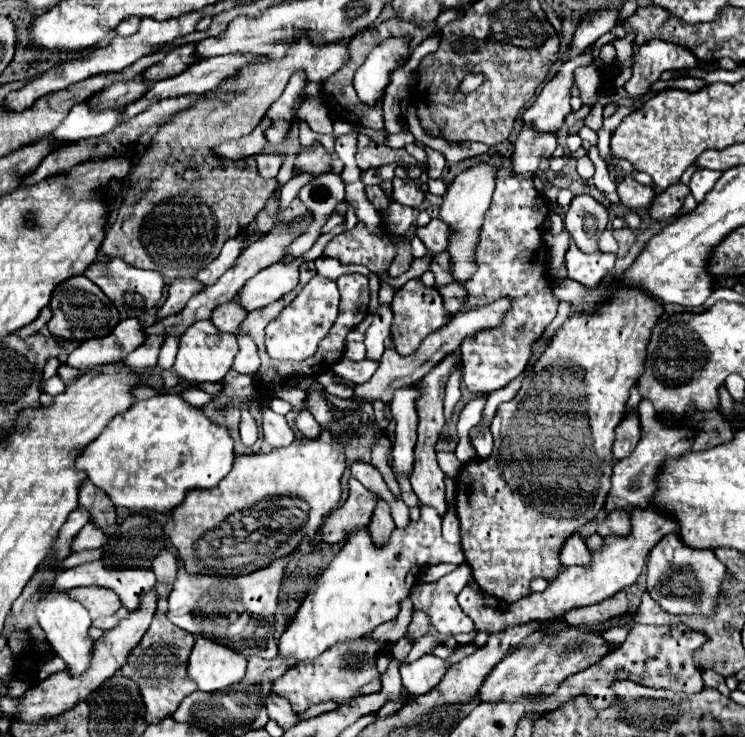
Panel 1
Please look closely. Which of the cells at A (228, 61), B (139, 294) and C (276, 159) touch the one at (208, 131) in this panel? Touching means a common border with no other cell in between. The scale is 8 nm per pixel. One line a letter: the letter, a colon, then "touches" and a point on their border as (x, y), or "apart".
A: touches (236, 72)
B: touches (136, 267)
C: touches (258, 171)

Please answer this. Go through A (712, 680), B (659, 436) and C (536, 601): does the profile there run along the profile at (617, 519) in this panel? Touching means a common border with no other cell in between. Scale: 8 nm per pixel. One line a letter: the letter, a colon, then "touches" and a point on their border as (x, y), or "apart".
A: apart
B: touches (620, 510)
C: touches (623, 535)

